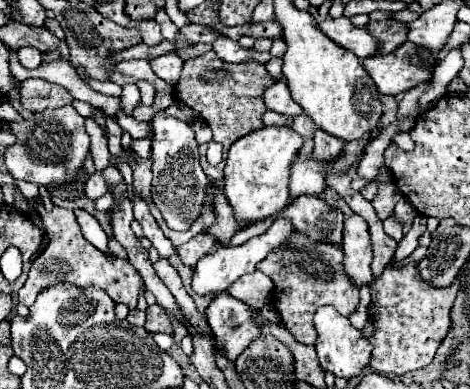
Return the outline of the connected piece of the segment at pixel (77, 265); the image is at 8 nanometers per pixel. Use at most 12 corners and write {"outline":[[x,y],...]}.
{"outline":[[38,205],[48,245],[18,301],[54,283],[98,285],[136,309],[142,277],[80,233],[72,211]]}

